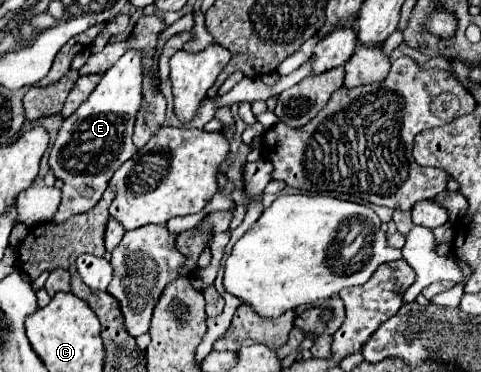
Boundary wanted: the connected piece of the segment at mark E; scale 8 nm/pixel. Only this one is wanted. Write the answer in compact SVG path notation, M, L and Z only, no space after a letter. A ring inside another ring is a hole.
M128 50L106 74L102 74L100 84L88 100L62 122L48 156L54 178L62 180L62 202L54 222L92 210L102 198L114 172L138 152L132 144L132 128L140 110L140 76L142 56L136 50Z

